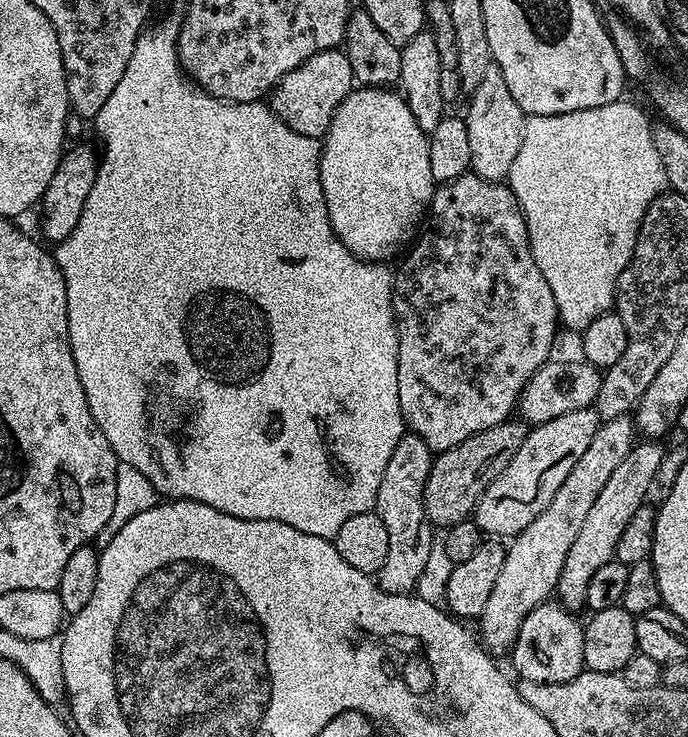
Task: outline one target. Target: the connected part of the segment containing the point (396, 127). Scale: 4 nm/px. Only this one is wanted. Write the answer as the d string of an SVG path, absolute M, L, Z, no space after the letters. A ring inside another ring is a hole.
M363 86L349 92L332 115L328 131L322 137L320 181L336 237L360 260L391 261L391 256L403 246L404 240L413 239L412 224L419 220L421 223L430 208L428 136L418 126L403 95L388 88Z

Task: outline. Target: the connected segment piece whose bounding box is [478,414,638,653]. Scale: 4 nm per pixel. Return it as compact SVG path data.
M631 415L603 421L594 438L590 438L590 446L586 446L582 458L574 462L574 470L566 474L566 482L558 486L558 494L550 498L550 506L546 506L546 510L542 510L542 514L538 514L538 518L534 518L534 522L530 522L530 526L522 529L507 545L502 574L498 574L494 590L490 590L486 610L482 610L478 617L478 636L485 648L493 653L507 653L518 638L518 630L526 614L555 593L556 583L562 574L562 562L566 562L566 554L570 554L570 546L574 546L578 530L582 530L582 521L586 519L592 503L598 499L602 486L606 486L610 474L614 474L622 458L630 454L637 436L638 429Z

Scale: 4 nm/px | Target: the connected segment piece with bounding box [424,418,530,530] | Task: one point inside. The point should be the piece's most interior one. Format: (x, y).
(459, 476)

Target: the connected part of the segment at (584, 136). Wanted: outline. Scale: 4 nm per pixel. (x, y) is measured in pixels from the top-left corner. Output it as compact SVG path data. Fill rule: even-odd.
M621 98L610 102L606 106L594 106L586 110L574 110L566 114L554 114L553 116L528 116L524 121L524 137L522 146L518 146L518 158L514 158L514 166L508 172L506 183L516 195L520 209L524 215L524 221L528 227L528 241L530 250L534 254L534 262L538 262L538 270L542 270L542 278L550 282L550 290L554 290L556 308L560 312L559 323L568 328L573 328L576 334L583 333L594 318L609 311L616 299L616 283L626 270L630 258L634 254L636 239L640 233L640 223L654 198L665 191L666 181L664 179L664 167L662 158L658 158L658 146L654 146L652 137L653 125L648 124L648 116L636 104L631 104L628 98Z

